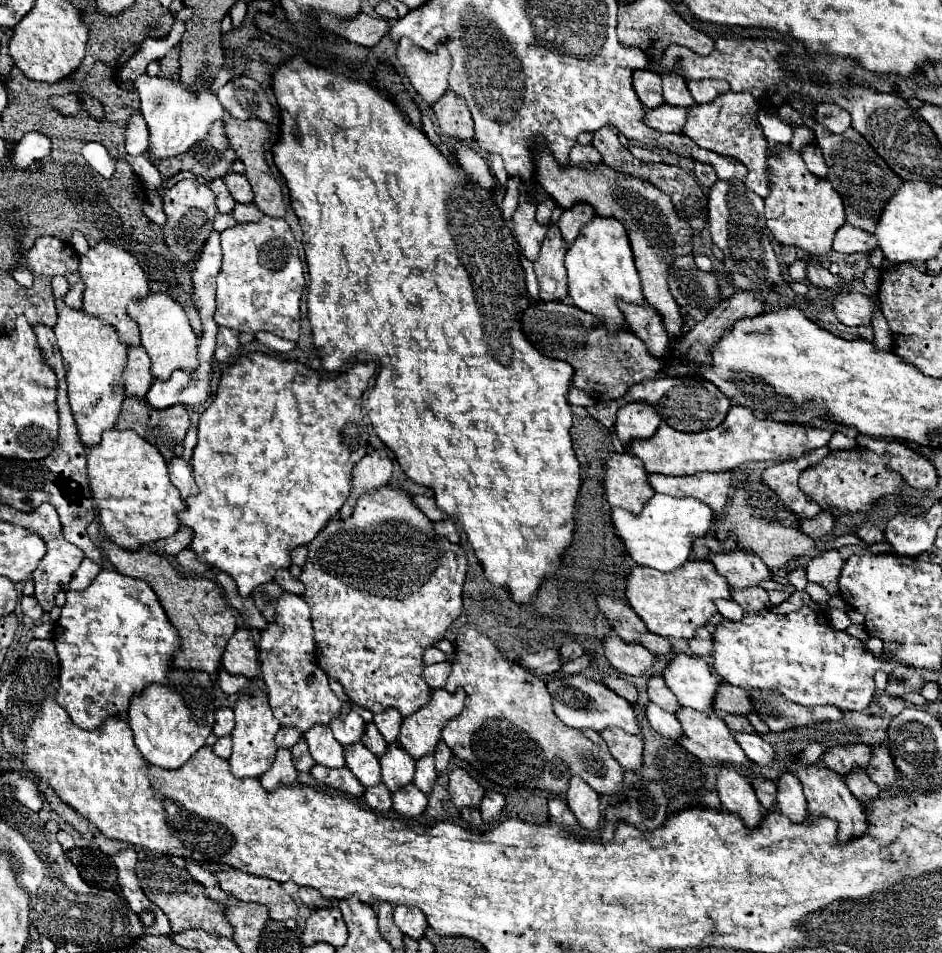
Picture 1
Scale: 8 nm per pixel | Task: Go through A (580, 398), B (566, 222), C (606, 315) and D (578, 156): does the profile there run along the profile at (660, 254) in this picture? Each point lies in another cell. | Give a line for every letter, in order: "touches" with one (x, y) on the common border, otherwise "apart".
A: apart
B: touches (585, 203)
C: touches (631, 251)
D: touches (584, 167)

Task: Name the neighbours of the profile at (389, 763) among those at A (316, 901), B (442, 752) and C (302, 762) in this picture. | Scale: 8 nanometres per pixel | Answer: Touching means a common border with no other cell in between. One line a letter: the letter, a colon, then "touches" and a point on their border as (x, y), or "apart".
A: apart
B: apart
C: apart

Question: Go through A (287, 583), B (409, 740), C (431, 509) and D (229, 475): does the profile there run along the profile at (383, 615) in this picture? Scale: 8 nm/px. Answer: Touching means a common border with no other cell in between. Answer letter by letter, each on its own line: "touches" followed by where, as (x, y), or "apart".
A: touches (303, 585)
B: touches (422, 707)
C: touches (420, 509)
D: touches (322, 529)

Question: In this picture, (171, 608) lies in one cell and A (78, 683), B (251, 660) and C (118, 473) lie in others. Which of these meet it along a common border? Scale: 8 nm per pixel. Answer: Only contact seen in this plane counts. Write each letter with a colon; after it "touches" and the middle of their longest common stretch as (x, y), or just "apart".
A: touches (162, 608)
B: touches (225, 646)
C: touches (122, 547)

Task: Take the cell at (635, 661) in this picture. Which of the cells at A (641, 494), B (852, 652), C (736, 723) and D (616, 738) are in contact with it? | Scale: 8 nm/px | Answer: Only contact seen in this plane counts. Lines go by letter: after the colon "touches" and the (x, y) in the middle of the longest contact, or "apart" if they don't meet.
A: apart
B: apart
C: apart
D: apart

